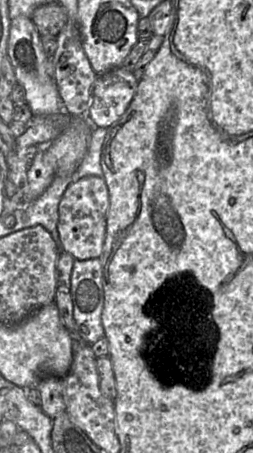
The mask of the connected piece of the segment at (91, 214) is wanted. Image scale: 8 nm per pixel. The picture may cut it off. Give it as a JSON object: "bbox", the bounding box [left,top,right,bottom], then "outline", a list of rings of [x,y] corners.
{"bbox":[57,176,109,260],"outline":[[[86,176],[71,182],[58,208],[57,230],[62,250],[78,260],[99,258],[106,234],[108,208],[109,193],[103,177]]]}

